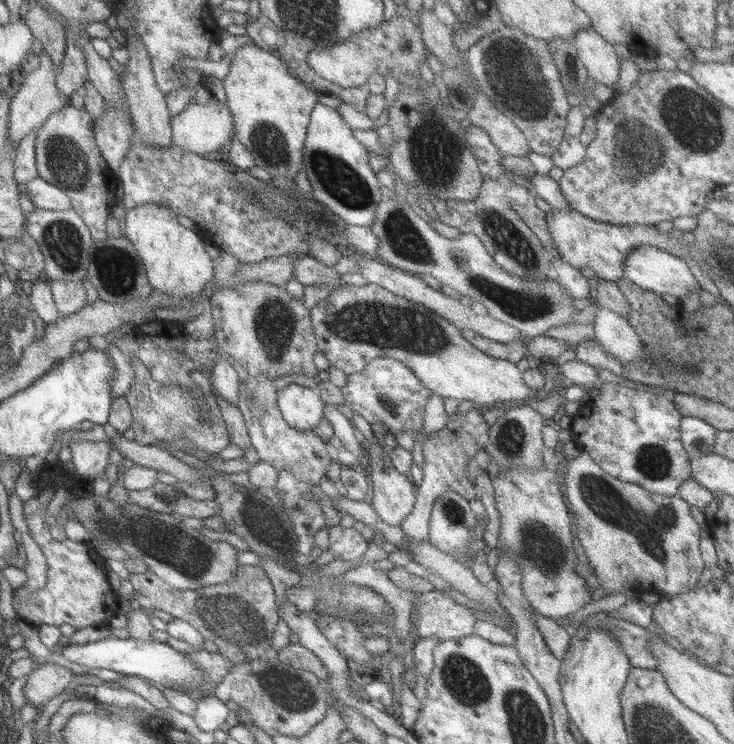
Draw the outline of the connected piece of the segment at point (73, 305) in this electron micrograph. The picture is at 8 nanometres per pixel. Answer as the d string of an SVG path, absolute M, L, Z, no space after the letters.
M80 279L56 280L49 282L48 285L59 317L79 310L87 303L85 289L81 285Z

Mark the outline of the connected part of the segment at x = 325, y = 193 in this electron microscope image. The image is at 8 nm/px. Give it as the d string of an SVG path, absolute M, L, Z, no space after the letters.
M316 103L309 114L309 122L305 127L305 139L302 148L301 167L305 169L307 180L311 186L311 196L318 203L324 204L339 220L347 225L369 227L376 220L376 206L382 201L380 183L371 172L368 157L370 153L355 139L348 125L335 110L321 103Z

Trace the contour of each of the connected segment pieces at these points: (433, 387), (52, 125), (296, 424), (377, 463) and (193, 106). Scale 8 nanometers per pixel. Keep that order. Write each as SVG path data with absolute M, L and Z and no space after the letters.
M369 283L362 286L345 284L329 293L325 299L319 300L308 311L317 351L325 356L329 367L341 370L346 376L363 370L374 358L394 358L409 368L419 379L419 384L425 386L430 394L442 399L455 399L456 402L469 400L473 403L473 407L481 411L497 406L501 402L517 402L525 398L535 401L546 392L543 390L539 393L529 389L522 382L522 373L514 363L483 354L439 315L405 298L395 296L380 286Z
M65 104L65 107L57 109L35 131L34 164L38 178L65 193L71 208L81 217L89 229L91 239L103 241L107 237L105 235L105 220L110 216L112 207L116 205L120 183L115 179L115 174L106 166L95 146L93 124L91 117L83 108L77 109L71 104Z
M289 384L276 392L276 405L283 420L296 429L312 429L324 417L324 402L316 390Z
M373 435L367 441L362 441L366 454L368 454L369 473L367 474L368 482L371 486L371 502L375 514L387 524L397 525L411 512L414 505L415 489L409 475L399 474L394 469L388 457L386 447L382 448Z
M191 102L175 116L170 116L171 146L183 148L191 154L203 157L203 154L219 152L223 146L231 143L233 138L233 120L223 102Z

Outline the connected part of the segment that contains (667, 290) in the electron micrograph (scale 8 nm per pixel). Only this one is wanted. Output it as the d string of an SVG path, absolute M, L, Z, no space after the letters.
M649 246L637 247L625 257L623 274L625 279L643 290L659 294L659 296L669 294L675 296L678 301L690 292L699 293L702 290L689 268L681 260L665 251L659 251Z

